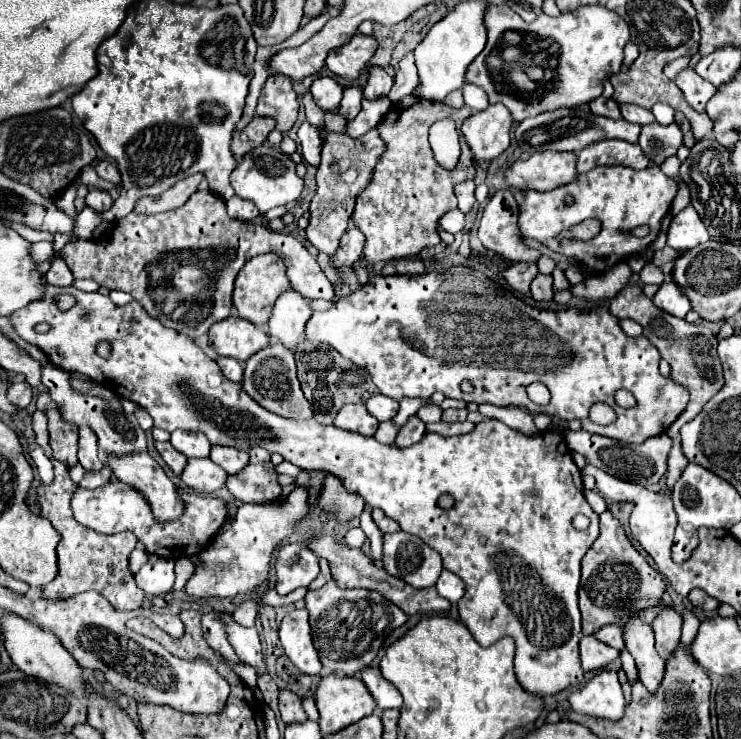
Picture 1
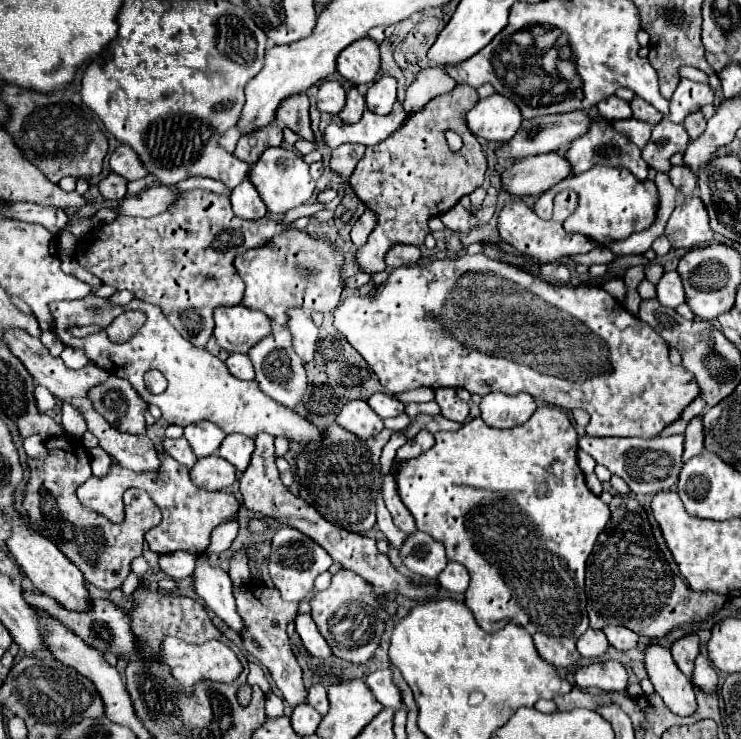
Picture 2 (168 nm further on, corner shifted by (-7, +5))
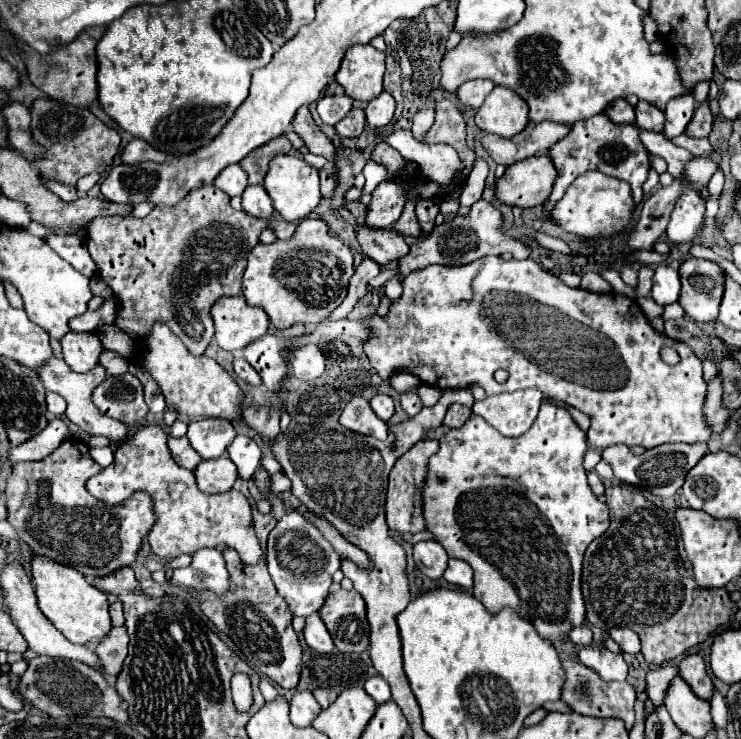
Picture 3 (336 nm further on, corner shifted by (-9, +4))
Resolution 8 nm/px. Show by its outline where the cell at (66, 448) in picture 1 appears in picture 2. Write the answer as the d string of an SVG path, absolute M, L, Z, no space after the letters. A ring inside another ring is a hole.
M100 446L94 448L94 450L88 450L88 452L92 456L92 472L98 474L98 476L106 474L108 468L110 468L110 464L112 464L112 458L108 456L108 452L104 452Z

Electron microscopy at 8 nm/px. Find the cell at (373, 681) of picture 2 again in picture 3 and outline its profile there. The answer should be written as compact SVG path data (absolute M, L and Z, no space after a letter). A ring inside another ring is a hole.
M374 675L370 677L366 683L364 683L364 689L366 693L376 701L376 703L386 703L390 701L390 685L386 683L386 679L382 679L380 675Z

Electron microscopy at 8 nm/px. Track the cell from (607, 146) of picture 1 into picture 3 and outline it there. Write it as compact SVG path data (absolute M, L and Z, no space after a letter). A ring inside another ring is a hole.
M598 113L598 115L590 117L588 121L576 121L576 125L572 125L572 131L568 133L568 137L564 137L564 141L558 141L550 151L552 161L558 169L558 179L554 183L552 195L546 201L548 219L552 219L550 217L552 205L560 197L564 197L564 193L572 185L572 181L578 175L586 173L586 171L592 171L592 169L598 169L606 175L628 181L630 187L632 187L634 201L636 201L636 205L640 205L640 201L642 201L642 183L646 181L648 171L650 171L650 157L648 157L648 151L640 145L640 141L636 141L636 129L638 127L634 127L634 125L616 125L604 113Z

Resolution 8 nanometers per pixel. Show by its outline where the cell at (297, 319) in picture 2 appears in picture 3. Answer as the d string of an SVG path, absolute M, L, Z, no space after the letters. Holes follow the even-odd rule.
M310 343L304 345L300 349L296 349L294 357L292 357L292 375L302 379L302 381L310 381L320 377L324 371L324 355L318 349L318 345Z

